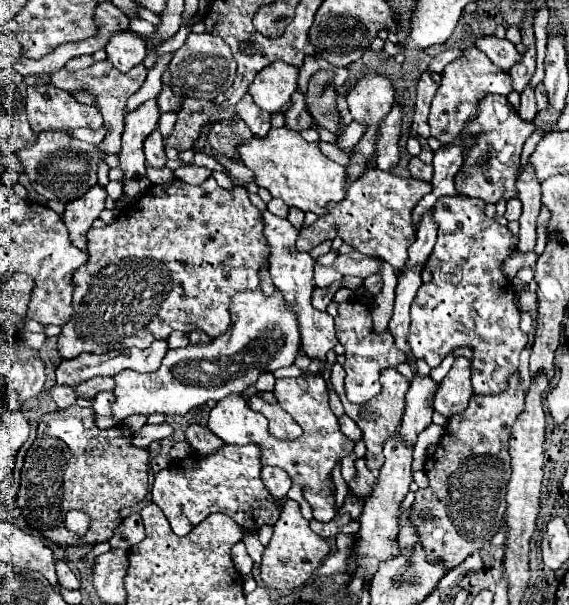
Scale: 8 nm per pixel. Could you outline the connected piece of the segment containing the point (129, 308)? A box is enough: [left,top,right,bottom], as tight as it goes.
[58,177,268,359]

